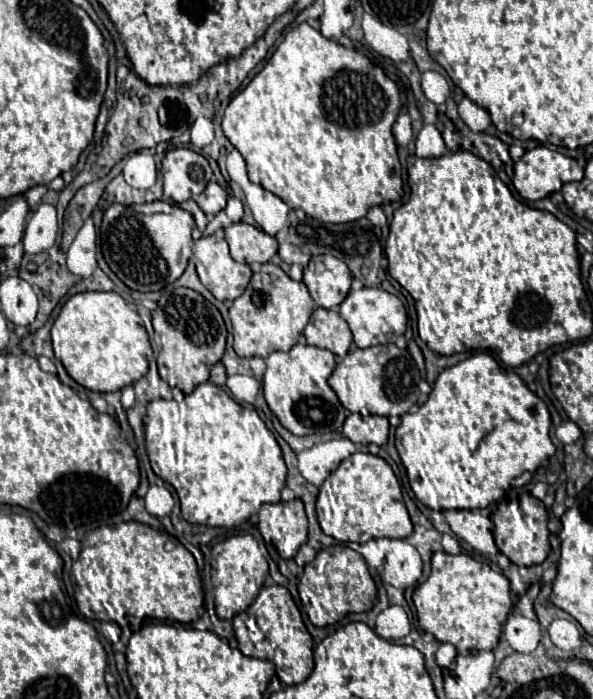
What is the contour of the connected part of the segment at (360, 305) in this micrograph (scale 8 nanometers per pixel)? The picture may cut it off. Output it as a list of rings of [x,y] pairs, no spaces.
[[[379,288],[351,290],[347,294],[347,298],[341,302],[339,314],[349,324],[351,332],[353,332],[353,340],[359,348],[395,342],[405,332],[405,326],[407,326],[407,314],[405,314],[401,300]]]

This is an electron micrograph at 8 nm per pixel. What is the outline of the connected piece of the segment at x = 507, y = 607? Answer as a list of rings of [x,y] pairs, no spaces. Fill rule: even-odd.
[[[437,552],[433,554],[431,560],[431,576],[415,588],[413,592],[413,602],[419,618],[419,626],[433,634],[439,642],[449,642],[457,650],[493,650],[499,642],[501,628],[511,612],[511,588],[509,580],[495,572],[489,564],[477,562],[467,554],[451,556],[447,552]]]

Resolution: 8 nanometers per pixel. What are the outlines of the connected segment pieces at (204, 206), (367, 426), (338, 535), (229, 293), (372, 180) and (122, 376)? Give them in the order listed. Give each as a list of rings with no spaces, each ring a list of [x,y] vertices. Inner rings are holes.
[[[209,182],[209,186],[195,198],[195,202],[209,218],[213,218],[217,212],[221,212],[225,208],[227,192],[217,182]]]
[[[349,414],[343,424],[343,436],[353,444],[385,446],[389,436],[389,420],[385,416]]]
[[[355,452],[345,458],[321,484],[317,496],[317,518],[321,530],[339,542],[365,544],[371,538],[407,538],[413,532],[391,466],[383,458],[365,452]]]
[[[221,234],[199,238],[193,246],[193,258],[199,280],[217,300],[235,300],[245,292],[251,268],[231,258]]]
[[[309,24],[289,30],[263,70],[223,112],[223,132],[243,154],[249,180],[277,194],[291,210],[303,210],[319,222],[353,222],[371,206],[399,202],[403,196],[401,164],[391,126],[399,114],[399,90],[371,60],[321,36]]]
[[[81,292],[71,296],[61,308],[51,330],[55,358],[63,362],[67,374],[93,392],[115,392],[133,384],[147,372],[147,352],[151,352],[147,330],[135,310],[117,292]]]

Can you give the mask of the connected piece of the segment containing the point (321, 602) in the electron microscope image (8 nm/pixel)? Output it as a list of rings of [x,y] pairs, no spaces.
[[[333,544],[329,548],[323,548],[315,556],[315,560],[305,566],[297,588],[303,602],[301,606],[315,626],[329,626],[339,622],[347,614],[367,612],[373,608],[377,596],[377,586],[369,574],[365,560],[359,552],[351,550],[345,544]]]

